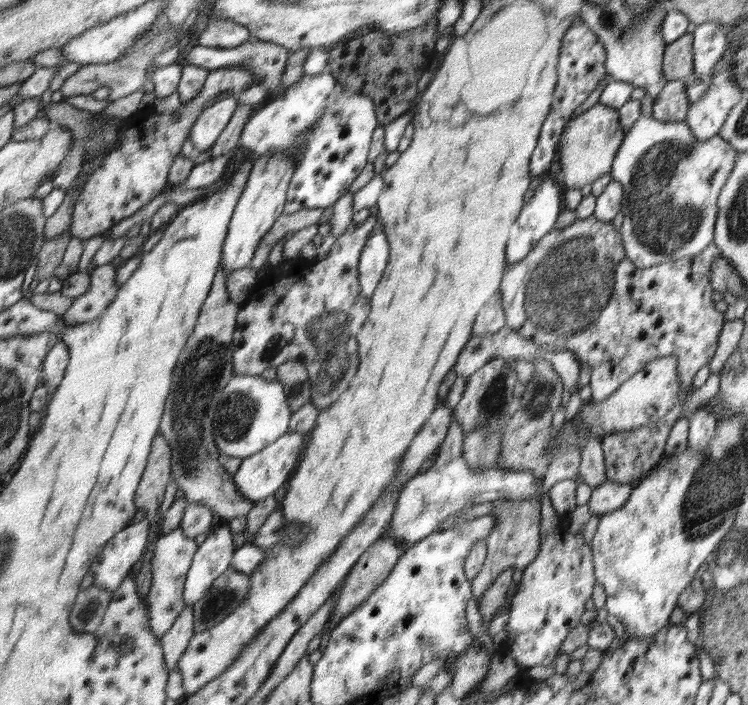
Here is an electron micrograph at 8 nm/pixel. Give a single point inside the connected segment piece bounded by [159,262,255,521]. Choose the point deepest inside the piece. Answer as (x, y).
(206, 365)

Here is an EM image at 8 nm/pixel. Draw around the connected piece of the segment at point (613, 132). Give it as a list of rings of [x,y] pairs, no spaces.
[[[597,102],[590,109],[571,118],[558,139],[556,162],[562,170],[563,183],[567,189],[582,189],[592,184],[597,178],[611,171],[611,164],[623,146],[626,132],[619,124],[618,108],[610,108]]]

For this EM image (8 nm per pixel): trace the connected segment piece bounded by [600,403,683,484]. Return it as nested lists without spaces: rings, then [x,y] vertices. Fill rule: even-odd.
[[[676,403],[675,407],[654,425],[601,436],[600,441],[603,447],[608,481],[619,484],[635,484],[643,479],[652,467],[658,464],[659,460],[664,456],[667,438],[671,433],[671,429],[680,420],[682,406],[682,403]]]

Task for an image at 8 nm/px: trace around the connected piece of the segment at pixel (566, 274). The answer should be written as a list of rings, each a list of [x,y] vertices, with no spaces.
[[[593,216],[586,220],[576,219],[573,224],[562,229],[552,229],[548,235],[543,236],[542,239],[536,243],[535,248],[529,254],[516,264],[507,266],[506,274],[503,275],[499,292],[501,294],[502,306],[505,312],[505,324],[524,338],[534,343],[534,345],[546,345],[548,349],[564,349],[572,351],[578,357],[580,366],[586,367],[590,370],[592,375],[590,378],[591,401],[602,402],[608,397],[612,396],[620,386],[624,385],[626,381],[632,379],[640,372],[640,369],[646,367],[652,361],[660,359],[660,357],[676,356],[679,362],[680,387],[686,393],[693,384],[695,376],[704,368],[704,362],[710,365],[708,358],[712,360],[716,346],[718,346],[718,336],[724,324],[724,315],[722,312],[714,310],[714,302],[712,302],[712,285],[711,285],[711,264],[716,259],[722,257],[720,249],[711,242],[702,252],[691,256],[689,253],[682,253],[675,257],[675,259],[664,262],[659,265],[654,265],[646,269],[636,268],[634,263],[627,259],[624,247],[622,245],[622,234],[612,226],[612,222],[604,222],[596,220]]]

